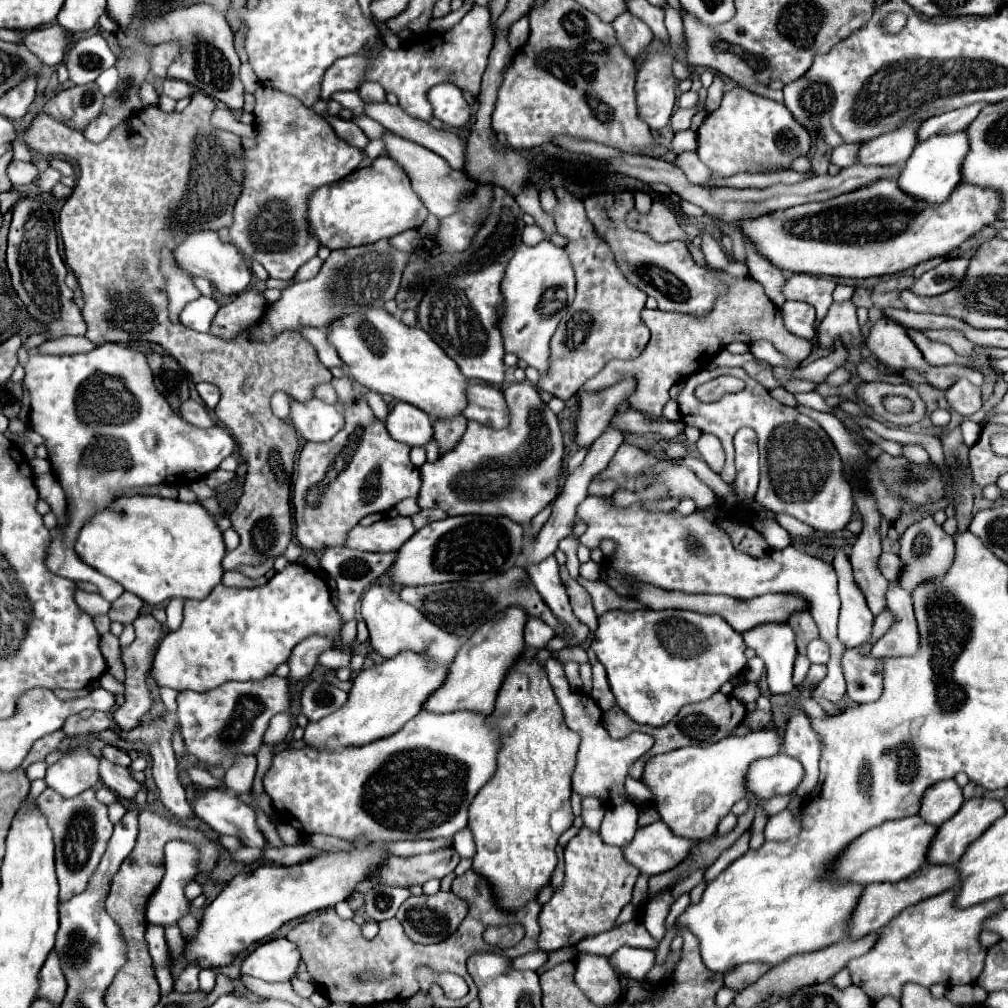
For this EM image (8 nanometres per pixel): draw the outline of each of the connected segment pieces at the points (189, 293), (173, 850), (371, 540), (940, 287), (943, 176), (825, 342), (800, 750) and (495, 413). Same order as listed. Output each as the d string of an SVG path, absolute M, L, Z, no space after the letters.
M168 249L160 251L160 271L166 279L166 295L168 295L168 315L172 323L180 323L182 309L200 297L200 291L192 283L192 277L182 271Z
M170 841L164 851L166 851L166 873L146 905L146 921L150 925L160 925L160 927L178 925L178 921L190 913L190 901L184 895L184 885L190 883L198 873L198 867L196 867L198 849L194 845L184 843L184 841Z
M388 517L370 527L356 525L348 531L346 547L358 551L396 551L416 533L410 517Z
M954 257L954 259L944 259L938 267L926 271L922 277L918 277L910 289L916 295L924 297L934 297L944 291L950 291L956 287L956 283L962 281L964 271L968 269L968 259L964 257Z
M956 131L952 135L932 135L930 139L920 141L900 173L900 189L904 189L904 193L912 193L912 197L924 197L924 201L944 201L948 193L952 193L952 189L944 189L944 185L958 185L962 161L968 149L970 145L966 131Z
M852 299L844 301L844 303L832 303L828 309L828 315L820 323L818 345L832 347L836 337L840 337L844 345L862 343L858 319L856 319L856 305Z
M792 707L792 715L784 733L784 745L784 753L798 759L806 769L804 781L796 789L796 795L804 799L818 783L818 761L822 757L824 743L800 707Z
M468 385L466 387L466 407L462 415L474 419L482 425L502 429L508 425L508 409L504 405L504 395L492 385Z

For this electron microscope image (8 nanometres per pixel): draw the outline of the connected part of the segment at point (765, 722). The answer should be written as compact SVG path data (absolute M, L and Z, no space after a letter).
M756 709L754 713L748 713L748 715L744 717L742 725L750 725L752 731L756 731L756 729L764 729L764 727L768 727L770 721L772 721L772 715L768 715L768 713Z

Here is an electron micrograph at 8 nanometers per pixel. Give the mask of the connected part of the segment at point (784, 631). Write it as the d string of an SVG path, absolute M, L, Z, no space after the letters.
M760 625L748 633L742 633L746 647L752 647L766 663L768 687L774 695L790 693L792 667L796 659L794 631L790 625Z

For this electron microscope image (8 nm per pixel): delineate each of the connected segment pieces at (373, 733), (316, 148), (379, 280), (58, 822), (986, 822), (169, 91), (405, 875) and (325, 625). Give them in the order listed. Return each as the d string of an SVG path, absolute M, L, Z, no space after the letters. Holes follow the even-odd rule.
M402 651L396 657L386 659L380 665L374 665L372 669L360 671L360 675L354 679L354 687L348 695L346 705L316 723L308 723L304 741L320 749L340 749L388 737L400 731L406 721L410 721L424 709L426 699L444 685L446 675L448 675L446 665L428 667L426 655L414 651Z
M272 87L256 89L256 107L254 107L254 127L258 131L256 147L244 149L244 181L242 193L234 205L234 223L230 227L230 241L250 259L258 261L272 279L290 281L296 271L318 253L320 241L310 233L308 227L308 201L312 193L328 183L336 183L342 177L358 169L364 153L358 147L342 141L334 129L312 109L302 105L296 97L276 91Z
M380 239L372 245L362 245L362 247L336 249L324 261L320 273L314 279L286 287L280 301L272 305L272 311L264 319L260 319L256 327L250 327L246 335L250 335L252 339L268 341L268 337L272 337L272 333L280 333L280 329L296 331L300 329L300 325L324 329L328 323L342 317L344 313L382 307L388 299L394 299L400 287L402 271L408 265L408 259L410 255L394 249L390 245L390 239ZM386 269L394 269L394 273Z
M46 789L36 799L38 809L46 817L52 833L54 833L54 845L56 845L56 875L60 883L60 901L66 901L68 897L74 897L76 893L82 893L88 885L88 879L92 877L94 869L98 867L106 845L112 835L112 823L108 819L108 807L100 803L94 795L94 789L86 789L76 797L64 799L58 793L52 793L52 789Z
M974 797L968 799L962 809L950 817L936 833L930 851L928 851L928 863L938 863L938 865L956 865L960 861L960 857L964 855L964 851L968 849L968 845L972 841L976 841L998 817L1002 817L1006 813L1004 805L996 799L986 799L986 797Z
M164 79L164 95L172 97L172 99L184 99L192 93L192 87L184 81L178 81L178 79Z
M452 847L424 853L416 857L390 857L388 869L378 873L380 883L394 887L412 887L424 885L430 879L442 879L454 871L460 857Z
M290 563L264 587L236 589L222 583L202 601L184 603L182 627L168 633L152 663L152 677L160 687L176 691L210 691L224 681L256 681L276 671L292 649L308 635L342 629L336 607L328 605L330 589L312 569Z

